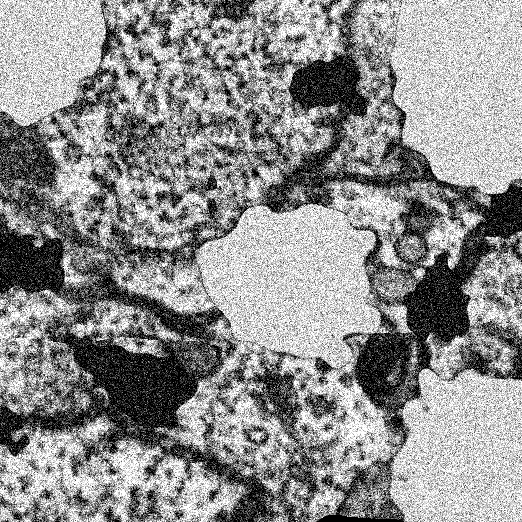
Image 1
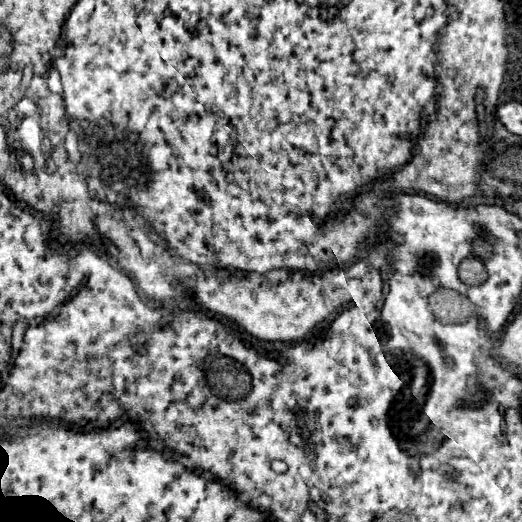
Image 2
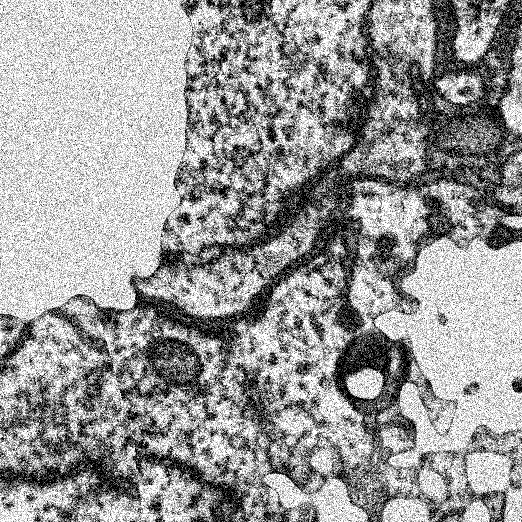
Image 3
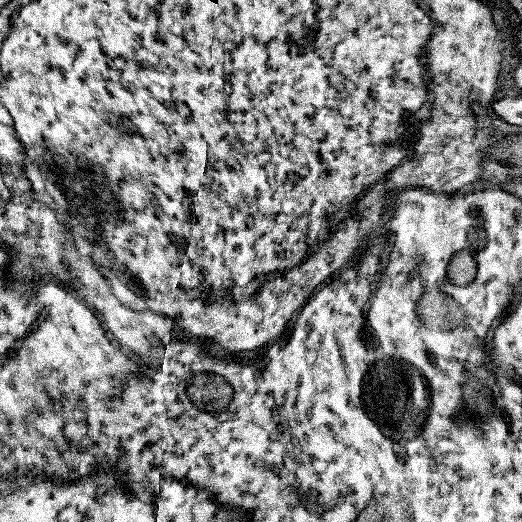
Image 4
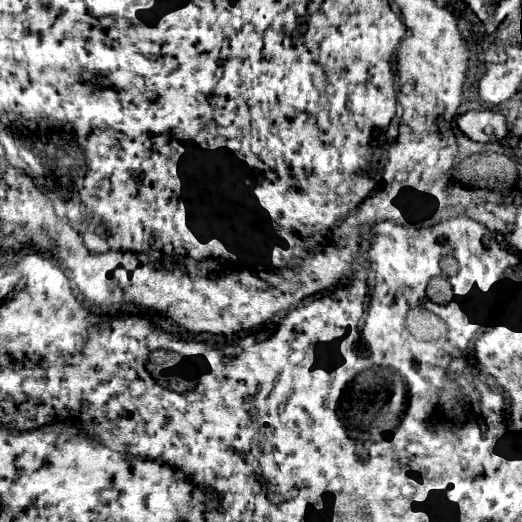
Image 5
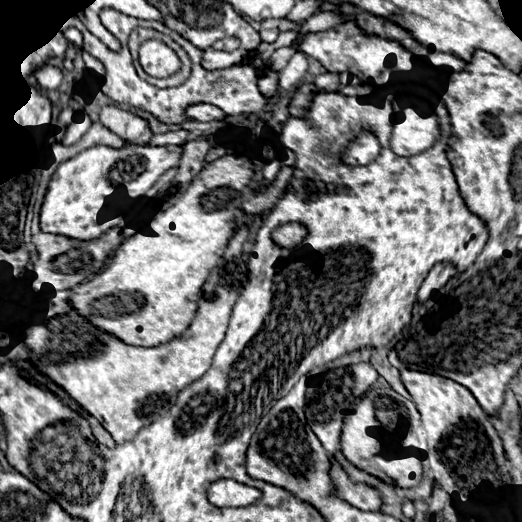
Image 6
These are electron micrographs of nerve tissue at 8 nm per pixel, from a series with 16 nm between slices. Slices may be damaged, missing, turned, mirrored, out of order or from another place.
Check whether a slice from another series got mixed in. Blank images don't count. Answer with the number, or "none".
6

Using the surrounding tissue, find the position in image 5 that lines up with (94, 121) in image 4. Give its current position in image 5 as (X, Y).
(66, 82)

